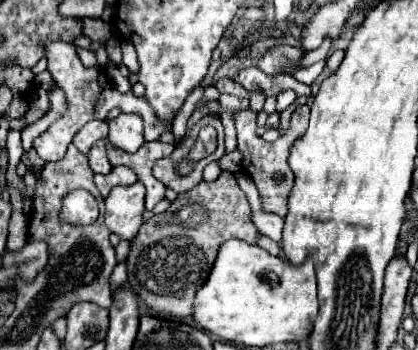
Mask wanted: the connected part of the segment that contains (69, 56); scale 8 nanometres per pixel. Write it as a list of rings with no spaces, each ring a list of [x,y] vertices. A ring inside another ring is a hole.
[[[51,42],[45,44],[45,60],[47,60],[47,70],[51,72],[53,80],[57,84],[61,84],[65,98],[67,98],[67,110],[65,114],[55,120],[41,136],[37,136],[33,140],[33,148],[37,150],[37,154],[41,156],[43,162],[53,162],[53,160],[61,160],[65,156],[67,146],[71,144],[73,136],[77,134],[77,130],[87,124],[89,120],[105,120],[109,110],[118,106],[124,113],[137,113],[145,122],[145,140],[157,140],[161,132],[165,132],[165,128],[161,128],[161,124],[157,124],[157,120],[153,120],[153,110],[151,105],[144,97],[136,97],[132,90],[126,94],[121,94],[113,88],[107,72],[103,68],[85,68],[81,64],[81,60],[77,58],[77,52],[73,46],[69,46],[69,42]]]

